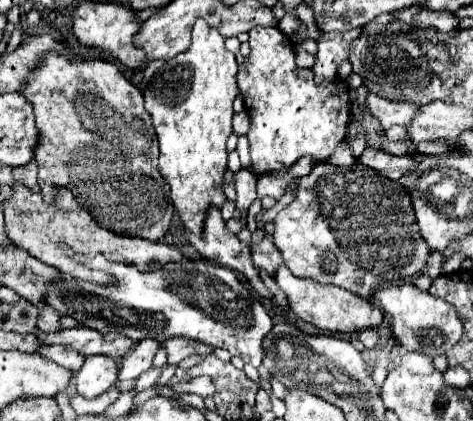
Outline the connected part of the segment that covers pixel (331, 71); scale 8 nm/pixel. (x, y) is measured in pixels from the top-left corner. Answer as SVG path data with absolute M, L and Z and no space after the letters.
M360 29L344 33L320 33L318 37L318 55L314 71L316 85L328 85L338 77L338 67L350 55L350 43L360 35Z

